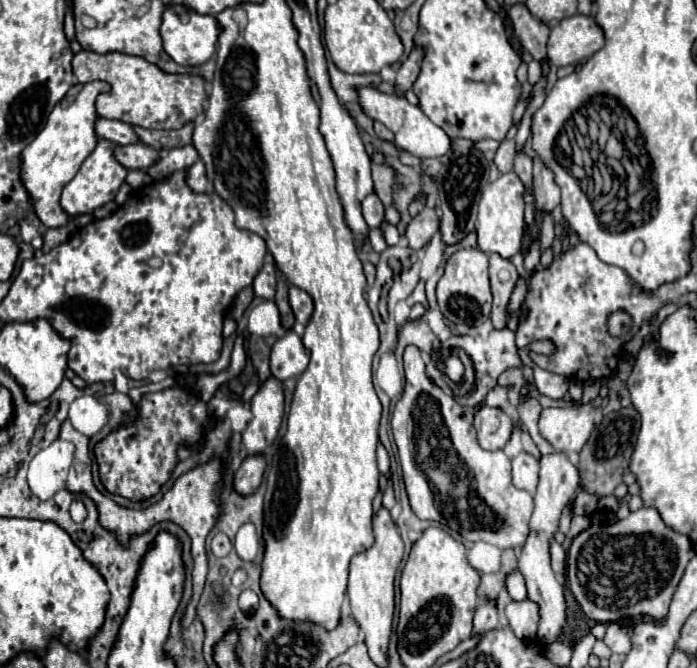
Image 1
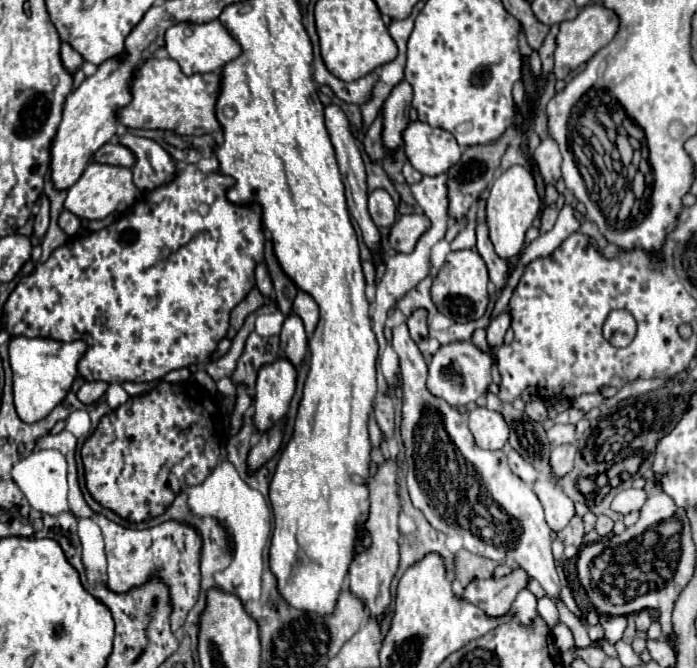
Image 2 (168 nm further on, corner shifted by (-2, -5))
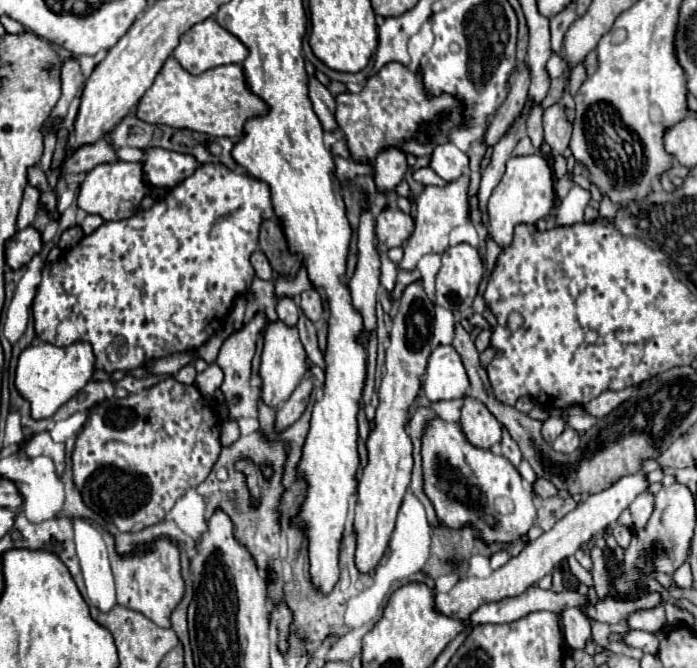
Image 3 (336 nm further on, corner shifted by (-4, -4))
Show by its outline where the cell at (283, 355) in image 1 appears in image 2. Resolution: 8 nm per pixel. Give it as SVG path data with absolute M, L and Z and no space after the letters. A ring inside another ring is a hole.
M289 314L285 316L283 328L281 328L281 348L285 358L289 358L295 366L299 362L303 362L305 358L305 346L307 346L307 336L305 336L305 328L301 324L301 318L297 314Z

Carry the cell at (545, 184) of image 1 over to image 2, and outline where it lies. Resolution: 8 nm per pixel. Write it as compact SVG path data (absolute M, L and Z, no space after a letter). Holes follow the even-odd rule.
M551 136L539 144L539 148L533 152L533 160L537 162L539 172L547 184L555 184L561 178L561 152Z

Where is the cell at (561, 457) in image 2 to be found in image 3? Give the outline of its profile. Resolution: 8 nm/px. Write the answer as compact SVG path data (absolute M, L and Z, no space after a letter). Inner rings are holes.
M567 427L567 429L557 437L557 441L553 443L553 449L559 451L559 453L573 453L577 447L579 447L579 435L577 435L577 431L571 429L571 427Z

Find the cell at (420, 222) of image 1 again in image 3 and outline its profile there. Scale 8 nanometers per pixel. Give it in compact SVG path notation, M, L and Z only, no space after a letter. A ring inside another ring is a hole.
M385 209L377 221L377 243L379 251L387 253L393 247L401 247L415 229L415 219L401 209Z

